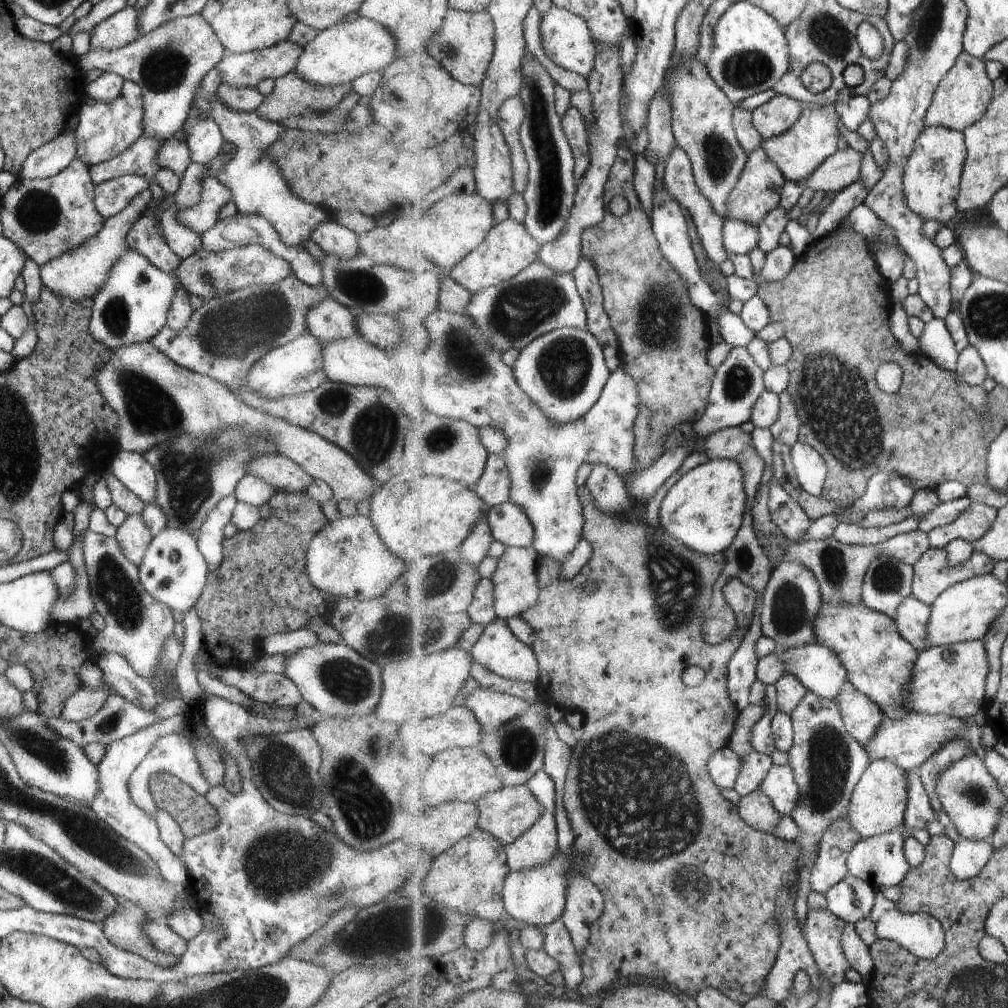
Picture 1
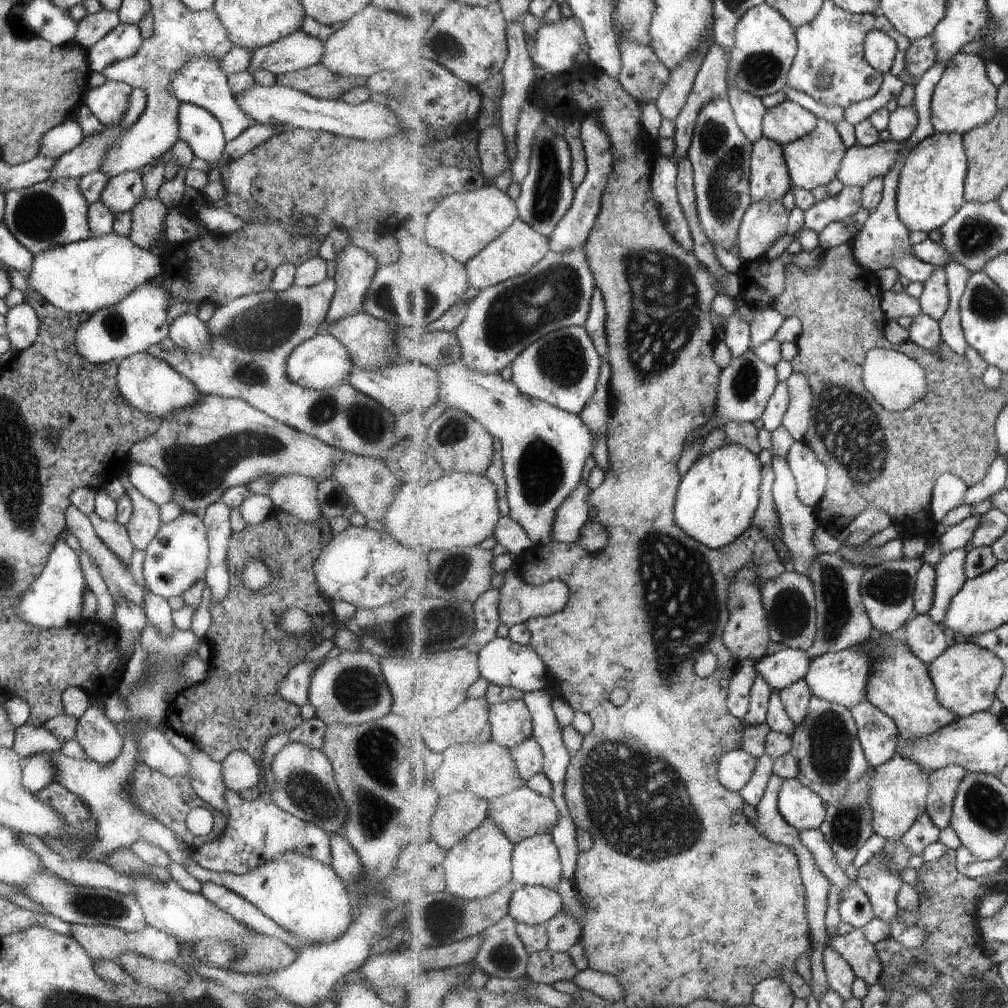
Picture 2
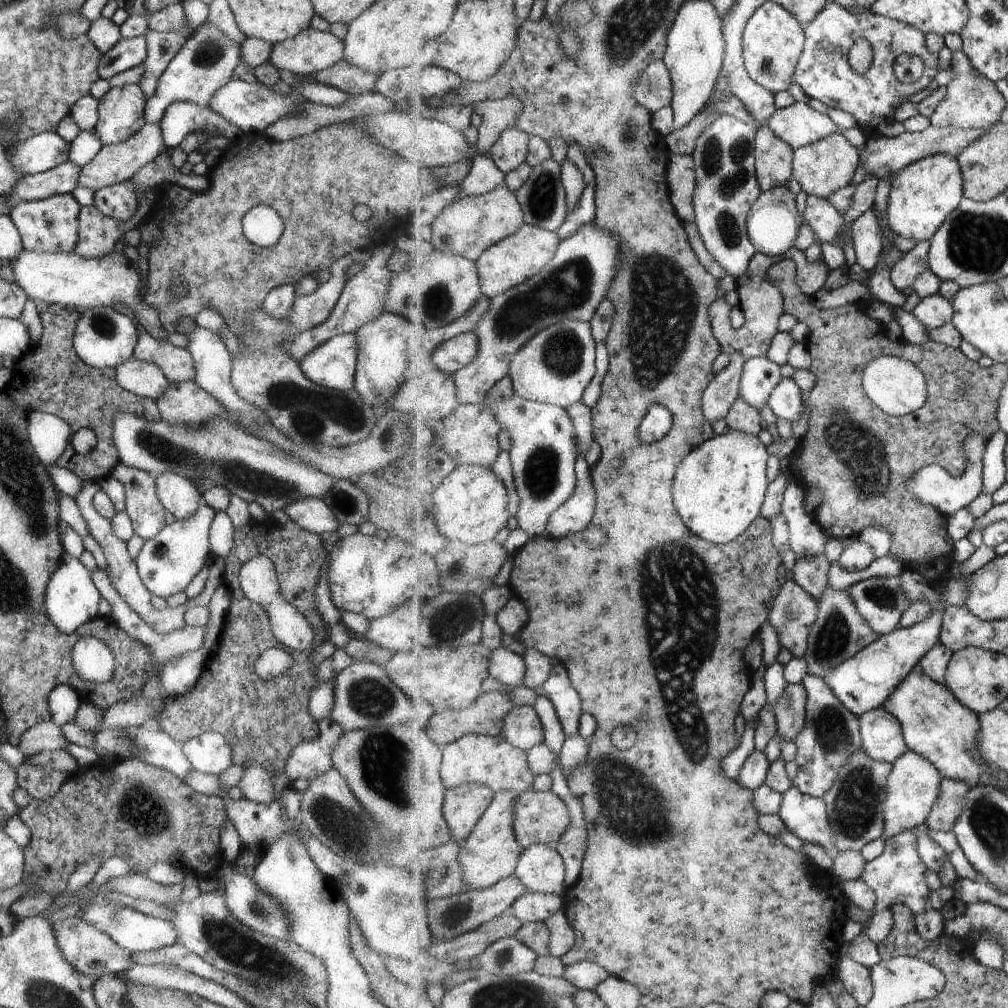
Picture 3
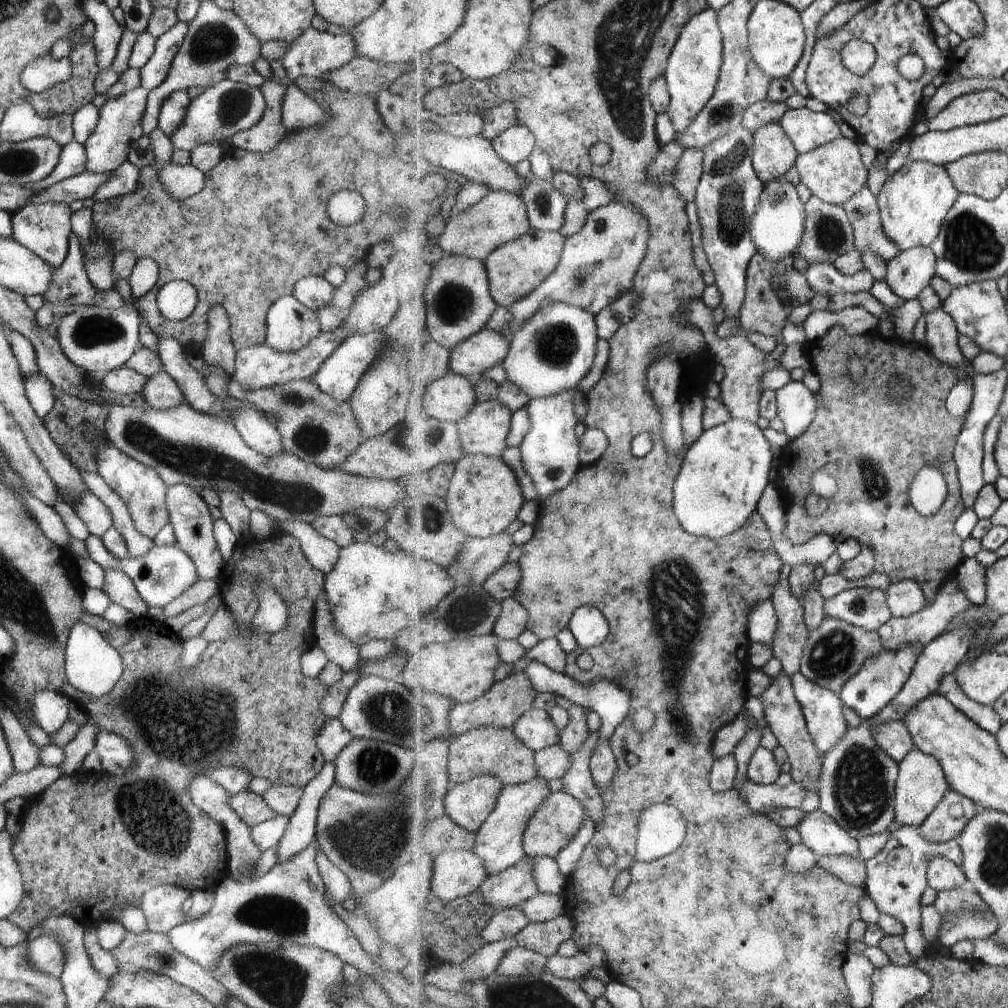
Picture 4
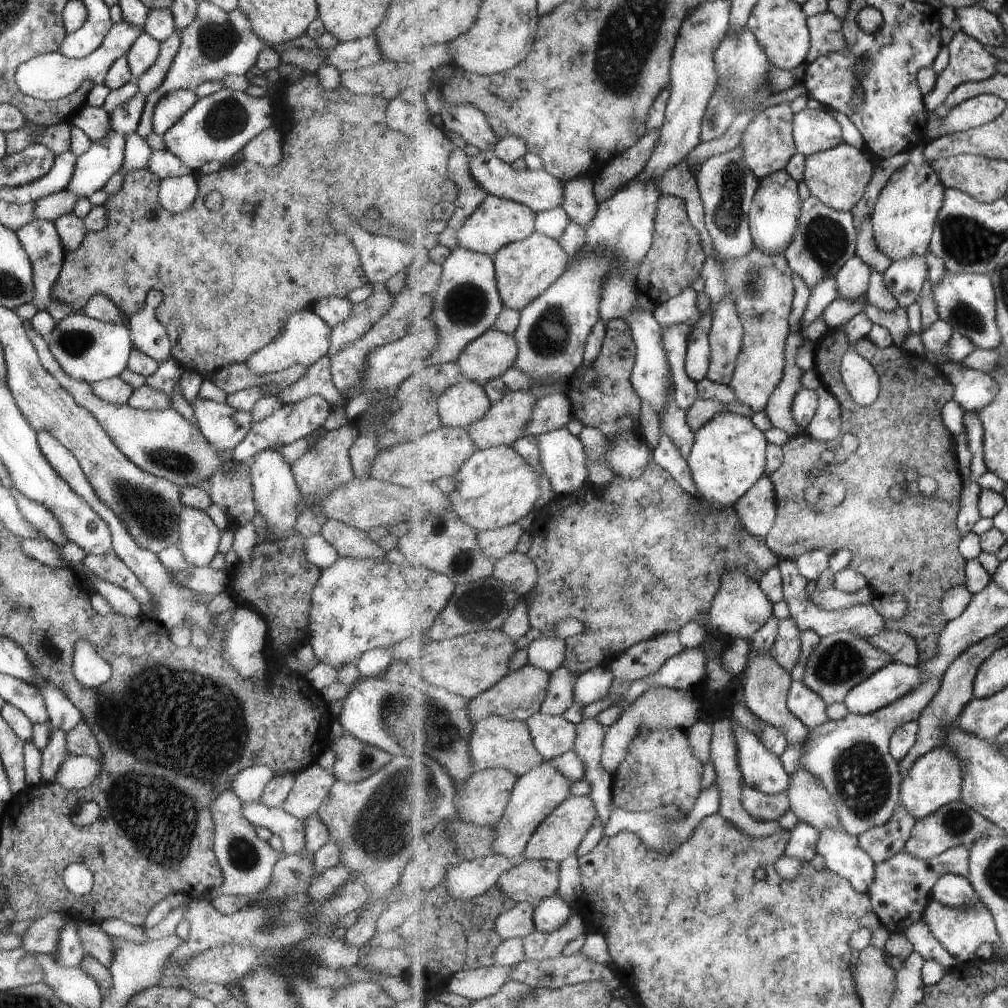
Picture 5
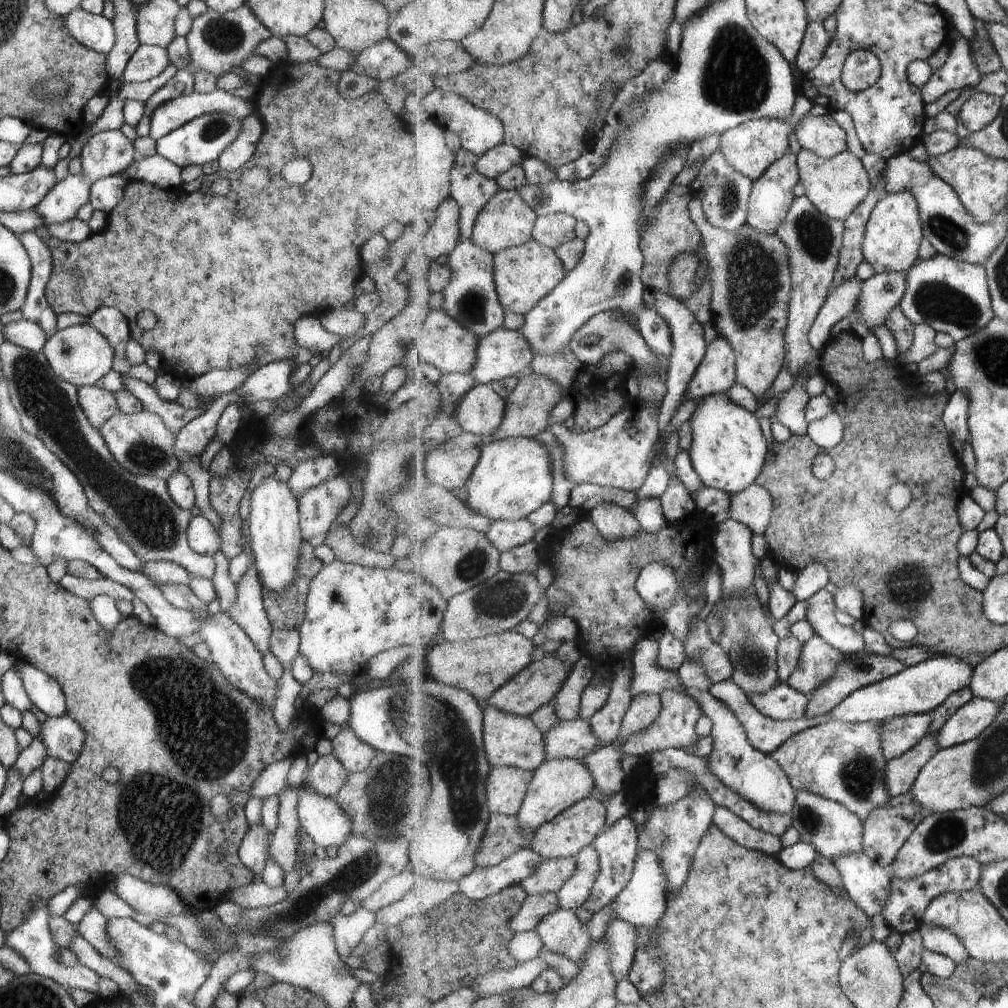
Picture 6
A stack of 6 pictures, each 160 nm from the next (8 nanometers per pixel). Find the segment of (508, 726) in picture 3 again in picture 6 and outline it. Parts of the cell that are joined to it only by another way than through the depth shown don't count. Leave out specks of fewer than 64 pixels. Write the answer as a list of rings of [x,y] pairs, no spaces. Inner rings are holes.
[[[581,718],[561,721],[545,737],[549,759],[584,759],[603,748],[601,740],[591,728],[590,721]]]

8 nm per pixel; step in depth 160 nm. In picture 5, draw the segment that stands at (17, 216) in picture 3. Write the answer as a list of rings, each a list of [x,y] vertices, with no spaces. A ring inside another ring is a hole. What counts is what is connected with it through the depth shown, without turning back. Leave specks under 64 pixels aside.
[[[35,219],[14,232],[29,257],[32,268],[32,305],[37,311],[47,311],[50,290],[59,278],[63,255],[61,239],[52,221]]]

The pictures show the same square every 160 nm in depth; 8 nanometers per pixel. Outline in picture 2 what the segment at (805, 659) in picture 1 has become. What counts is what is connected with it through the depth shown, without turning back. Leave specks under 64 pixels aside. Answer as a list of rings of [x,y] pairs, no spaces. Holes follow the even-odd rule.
[[[855,647],[812,659],[810,673],[804,679],[814,691],[815,697],[821,697],[852,709],[868,700],[868,682],[873,670],[872,658],[859,647]]]

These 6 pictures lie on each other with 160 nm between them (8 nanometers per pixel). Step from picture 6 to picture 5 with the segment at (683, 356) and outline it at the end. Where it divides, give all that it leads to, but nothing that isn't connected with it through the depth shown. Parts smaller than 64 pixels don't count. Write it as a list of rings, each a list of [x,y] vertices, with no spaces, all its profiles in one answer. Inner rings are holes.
[[[702,316],[702,319],[692,328],[688,338],[688,349],[685,361],[685,370],[695,382],[701,382],[706,378],[710,365],[710,330],[712,320],[709,316]]]

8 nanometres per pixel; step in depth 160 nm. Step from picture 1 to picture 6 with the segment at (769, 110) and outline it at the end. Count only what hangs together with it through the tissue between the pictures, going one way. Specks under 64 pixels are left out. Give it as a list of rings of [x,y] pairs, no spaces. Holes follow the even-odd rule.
[[[808,114],[795,130],[800,146],[824,159],[835,158],[848,150],[848,134],[831,114]]]

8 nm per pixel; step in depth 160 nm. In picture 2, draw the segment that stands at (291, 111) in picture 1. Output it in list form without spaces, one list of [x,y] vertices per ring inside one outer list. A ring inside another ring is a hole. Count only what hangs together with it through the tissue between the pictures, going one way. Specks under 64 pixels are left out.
[[[314,65],[276,75],[276,83],[304,92],[318,99],[335,100],[355,87],[363,87],[365,77],[341,76],[323,65]]]

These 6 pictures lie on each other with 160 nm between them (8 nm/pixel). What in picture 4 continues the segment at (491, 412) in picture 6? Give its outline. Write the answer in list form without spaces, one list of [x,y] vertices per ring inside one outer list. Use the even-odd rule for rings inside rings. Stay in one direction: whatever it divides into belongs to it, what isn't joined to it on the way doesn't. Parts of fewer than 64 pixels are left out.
[[[451,372],[428,386],[420,410],[433,413],[440,421],[458,423],[477,403],[474,380]]]

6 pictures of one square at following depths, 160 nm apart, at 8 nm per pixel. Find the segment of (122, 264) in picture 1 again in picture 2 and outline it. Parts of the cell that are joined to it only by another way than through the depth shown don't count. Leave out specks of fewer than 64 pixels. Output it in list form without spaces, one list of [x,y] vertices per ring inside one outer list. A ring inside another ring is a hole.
[[[148,281],[139,283],[134,291],[125,295],[118,303],[107,305],[89,315],[87,320],[84,320],[74,332],[73,342],[79,356],[82,356],[87,362],[93,364],[103,364],[110,360],[121,360],[129,355],[144,351],[148,346],[158,343],[163,338],[167,337],[167,301],[169,295],[162,287],[156,287]]]

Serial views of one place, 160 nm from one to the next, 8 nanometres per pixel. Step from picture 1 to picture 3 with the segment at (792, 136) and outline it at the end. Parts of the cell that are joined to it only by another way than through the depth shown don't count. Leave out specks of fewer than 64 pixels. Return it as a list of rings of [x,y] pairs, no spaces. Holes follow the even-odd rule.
[[[841,133],[829,134],[819,142],[811,142],[794,150],[794,179],[801,184],[807,195],[829,199],[837,190],[850,186],[857,166],[860,166],[859,148],[851,146]]]

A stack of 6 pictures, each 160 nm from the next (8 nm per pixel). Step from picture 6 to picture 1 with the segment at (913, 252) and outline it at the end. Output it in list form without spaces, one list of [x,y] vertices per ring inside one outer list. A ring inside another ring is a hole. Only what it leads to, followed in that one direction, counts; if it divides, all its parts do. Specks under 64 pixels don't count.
[[[926,127],[907,161],[903,184],[906,203],[924,221],[939,221],[949,226],[960,217],[958,198],[968,157],[964,133],[947,127]]]

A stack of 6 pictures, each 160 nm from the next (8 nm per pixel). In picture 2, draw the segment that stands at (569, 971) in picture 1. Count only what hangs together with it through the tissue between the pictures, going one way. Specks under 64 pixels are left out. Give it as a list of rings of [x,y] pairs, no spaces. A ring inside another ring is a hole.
[[[565,909],[546,922],[548,949],[556,953],[568,953],[582,936],[580,924]],[[587,969],[579,971],[574,980],[582,989],[594,992],[611,1003],[619,1003],[626,997],[626,989],[612,974]]]

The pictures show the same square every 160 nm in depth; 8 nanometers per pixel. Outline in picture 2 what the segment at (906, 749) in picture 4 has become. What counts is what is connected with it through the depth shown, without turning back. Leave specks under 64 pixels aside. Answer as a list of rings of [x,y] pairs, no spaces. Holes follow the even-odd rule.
[[[863,701],[851,709],[858,722],[858,737],[870,766],[889,762],[903,741],[897,723],[872,702]]]

